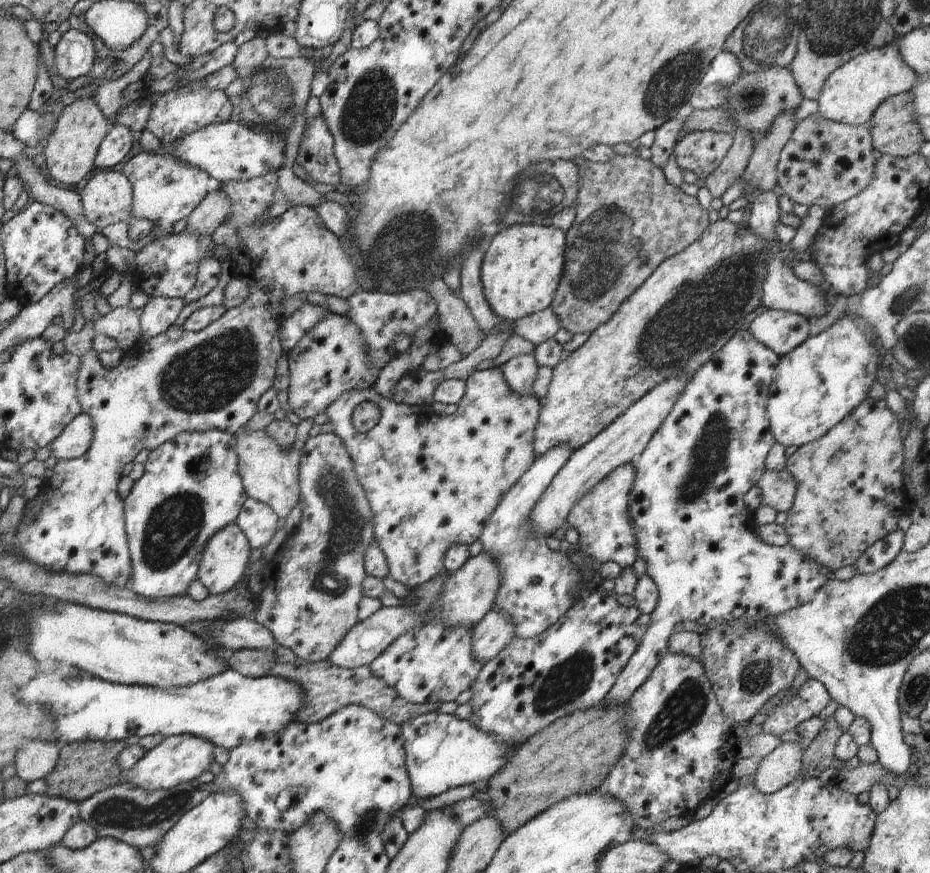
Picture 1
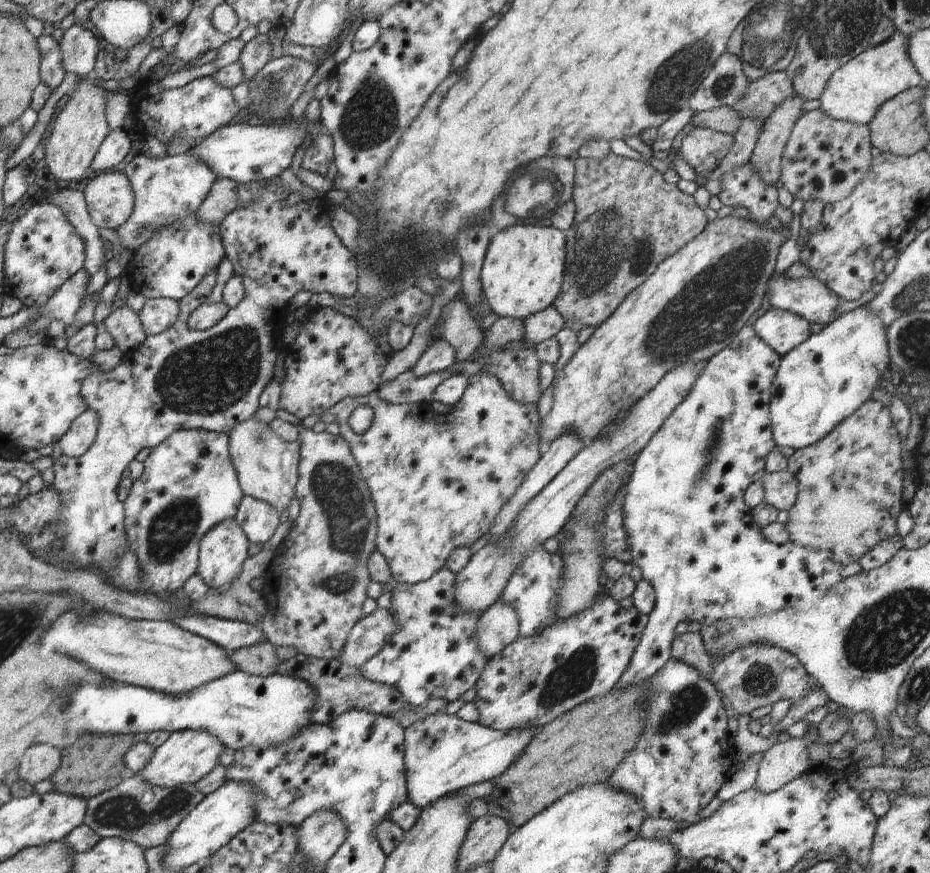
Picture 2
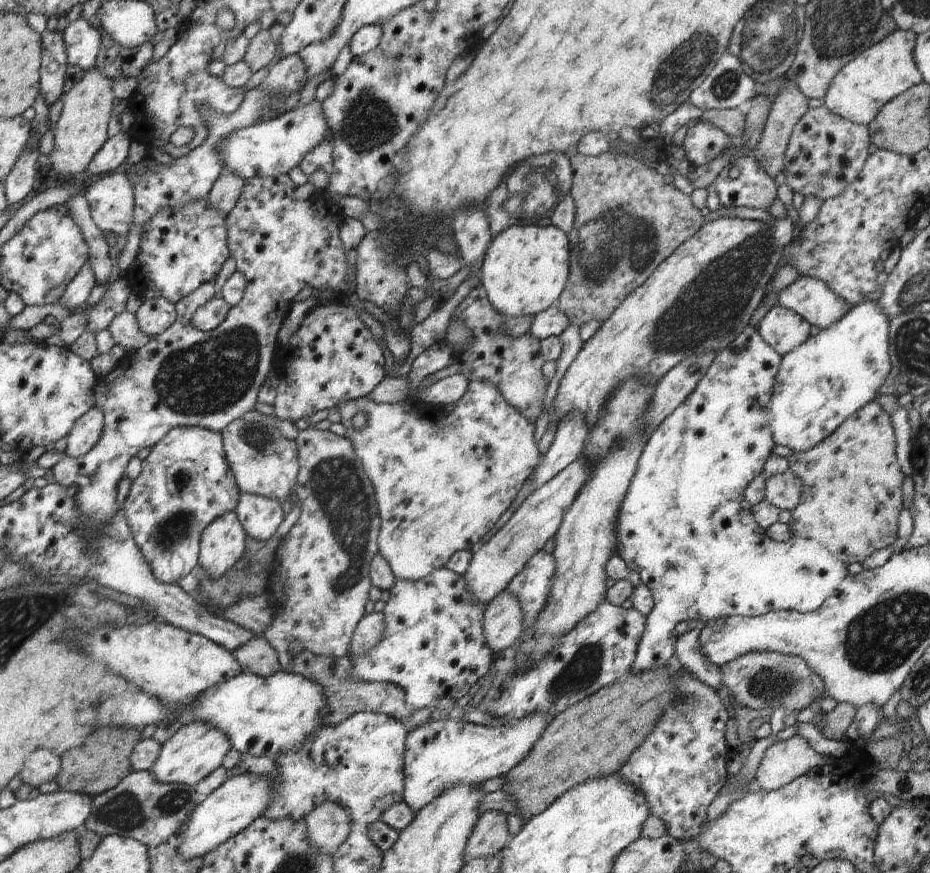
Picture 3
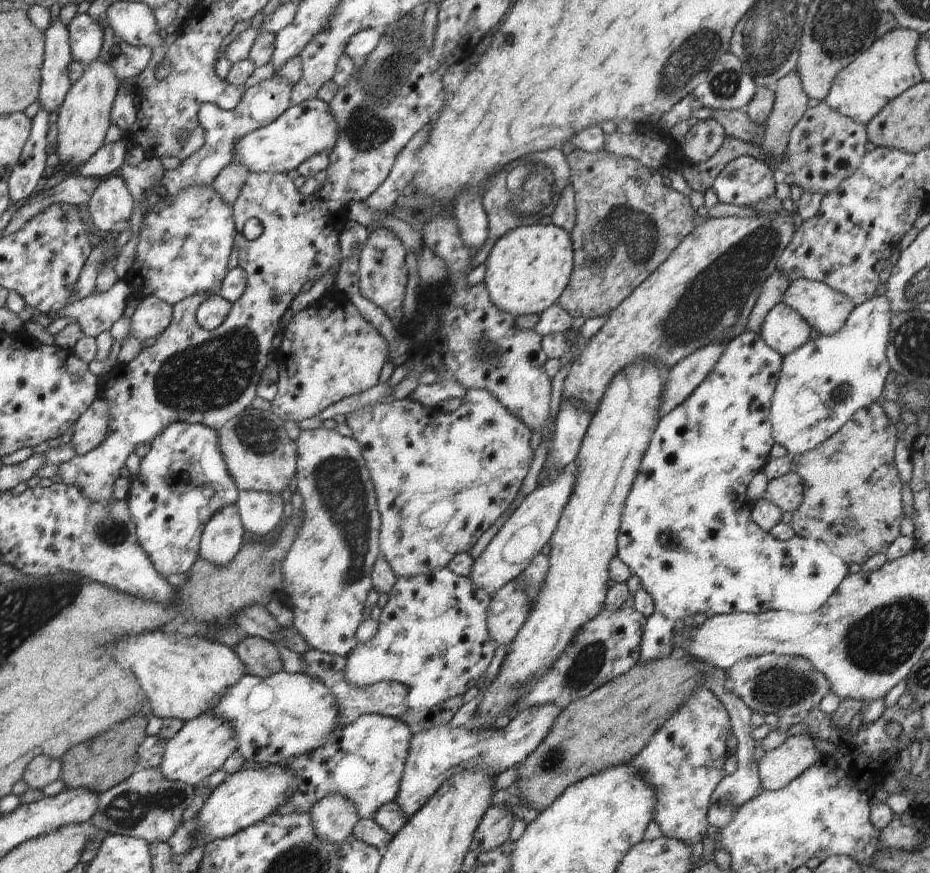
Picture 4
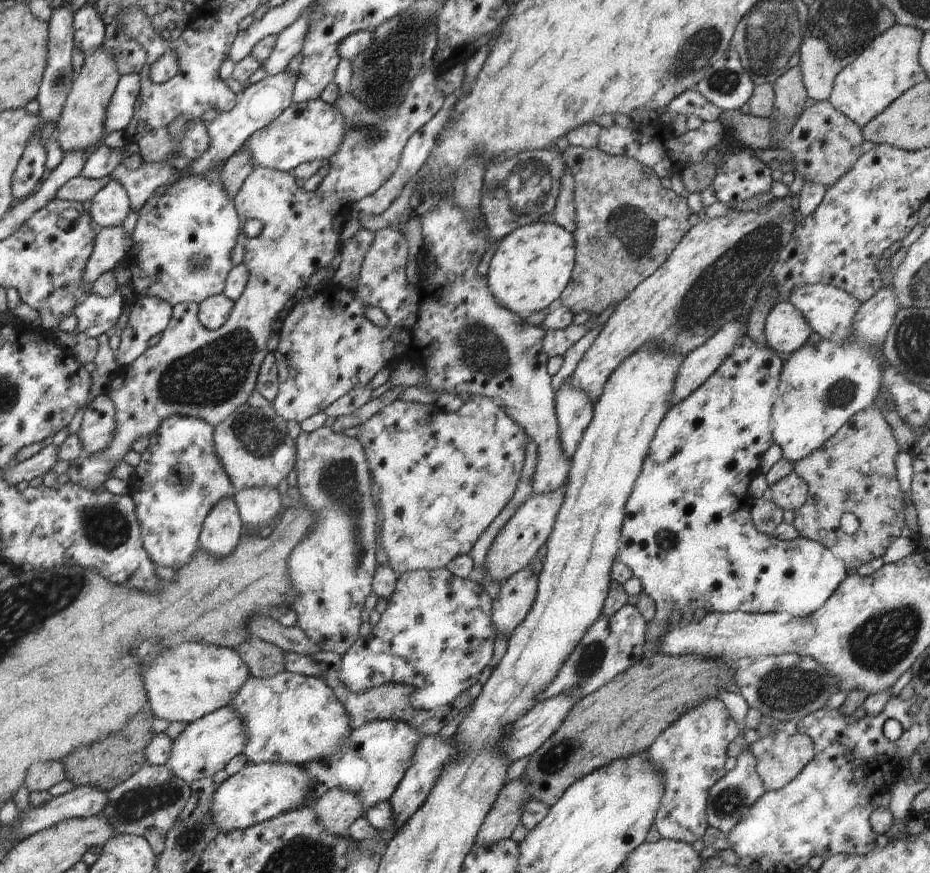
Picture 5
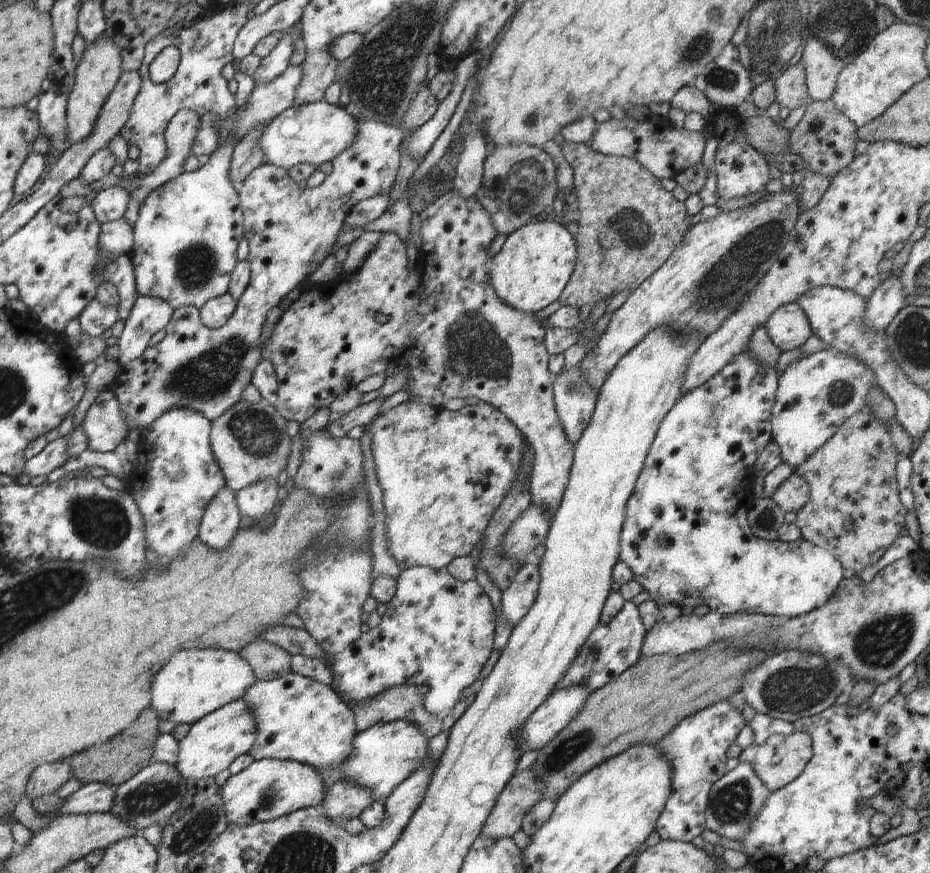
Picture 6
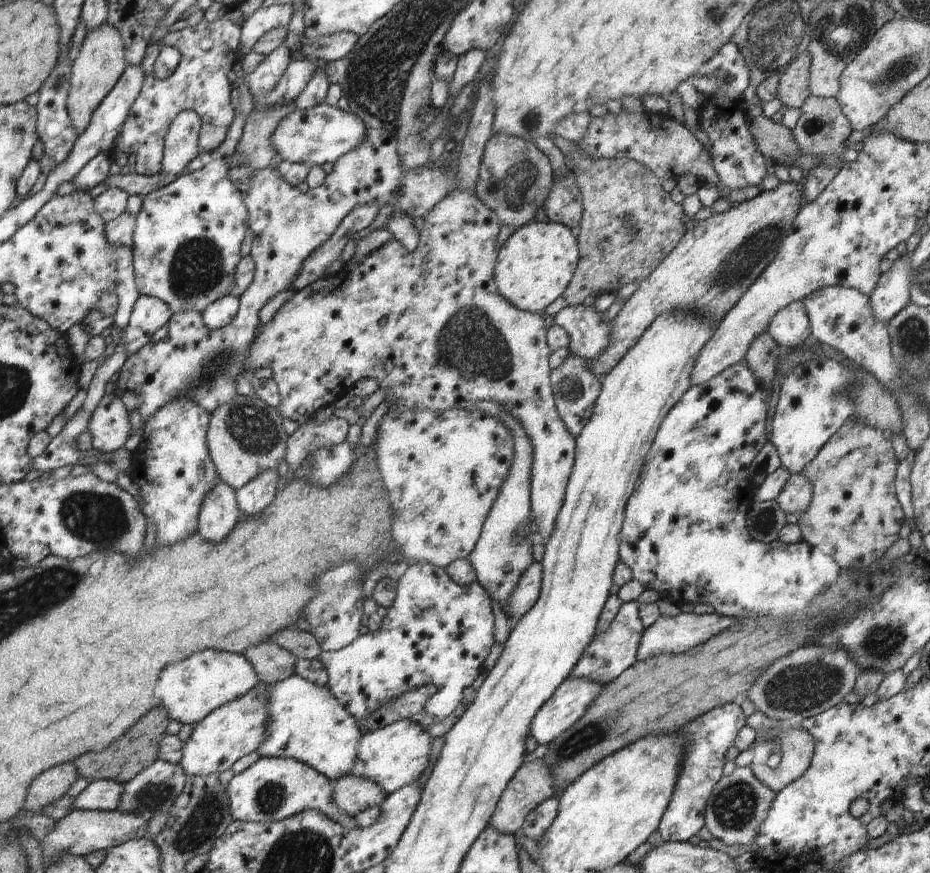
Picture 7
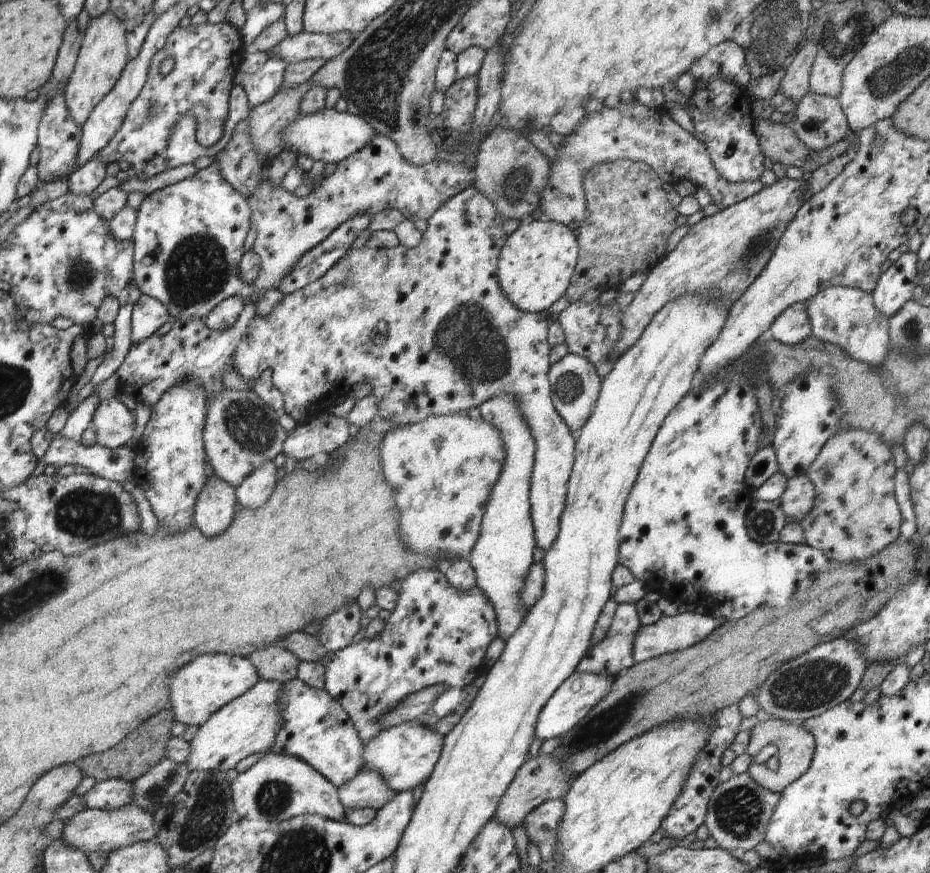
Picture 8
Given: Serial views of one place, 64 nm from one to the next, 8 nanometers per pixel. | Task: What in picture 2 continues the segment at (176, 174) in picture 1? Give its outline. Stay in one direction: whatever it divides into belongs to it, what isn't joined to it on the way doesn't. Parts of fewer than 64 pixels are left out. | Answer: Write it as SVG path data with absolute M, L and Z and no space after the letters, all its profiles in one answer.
M191 151L181 155L167 155L166 158L148 158L145 155L134 156L123 173L130 181L134 195L133 213L130 218L116 228L122 247L138 250L148 242L154 232L162 226L170 226L178 218L186 218L204 202L212 185L218 179L212 168L198 160Z

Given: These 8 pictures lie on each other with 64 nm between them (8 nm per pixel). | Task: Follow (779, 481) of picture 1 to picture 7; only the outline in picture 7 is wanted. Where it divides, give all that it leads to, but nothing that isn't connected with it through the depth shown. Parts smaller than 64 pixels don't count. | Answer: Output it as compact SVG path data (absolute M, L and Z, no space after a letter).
M793 474L789 476L786 486L782 488L776 502L786 513L804 514L812 502L812 484L805 476Z

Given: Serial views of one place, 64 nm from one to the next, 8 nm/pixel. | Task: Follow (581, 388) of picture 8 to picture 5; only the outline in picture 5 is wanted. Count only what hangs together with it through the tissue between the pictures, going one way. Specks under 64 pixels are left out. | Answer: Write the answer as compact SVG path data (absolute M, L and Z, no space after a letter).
M572 376L564 380L555 396L555 414L558 430L560 430L560 444L566 458L572 458L582 434L587 430L593 417L595 403L588 398L586 392L572 388Z

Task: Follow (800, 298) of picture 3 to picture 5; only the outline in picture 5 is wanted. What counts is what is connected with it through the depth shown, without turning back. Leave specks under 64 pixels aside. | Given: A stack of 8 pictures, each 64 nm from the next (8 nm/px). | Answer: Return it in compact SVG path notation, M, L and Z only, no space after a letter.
M822 283L796 286L790 292L790 298L787 301L802 312L802 316L806 318L810 328L819 334L822 340L834 342L834 344L842 344L848 340L848 336L852 332L850 328L852 328L854 316L856 316L858 308L862 306L862 303L858 302L852 294Z

